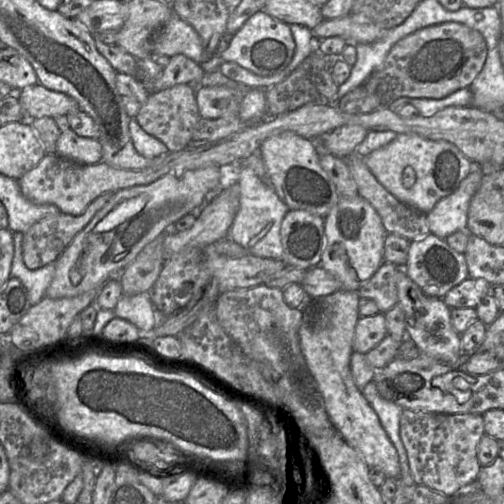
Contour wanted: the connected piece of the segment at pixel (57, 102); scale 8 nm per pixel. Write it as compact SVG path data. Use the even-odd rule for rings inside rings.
M39 82L15 93L28 122L42 117L54 119L79 109L77 102L73 98L64 93L50 90Z

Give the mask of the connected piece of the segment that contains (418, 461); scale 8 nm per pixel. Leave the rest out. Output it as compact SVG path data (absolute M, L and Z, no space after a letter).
M404 409L400 418L400 436L414 482L447 496L454 496L476 484L482 468L477 456L478 444L484 434L484 420L479 413L440 414Z

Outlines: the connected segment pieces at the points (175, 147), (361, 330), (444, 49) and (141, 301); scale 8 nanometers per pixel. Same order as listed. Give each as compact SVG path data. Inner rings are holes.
M182 84L162 91L152 91L135 116L142 129L163 142L169 152L178 152L189 147L193 132L201 118L195 89L195 86Z
M384 313L360 317L354 331L353 351L366 354L382 341L386 335Z
M445 22L428 26L397 41L383 64L360 86L352 89L336 106L345 113L369 113L400 97L441 99L469 87L487 57L483 35L464 24Z
M150 292L122 296L113 311L116 318L132 323L142 333L151 332L156 326L155 308Z

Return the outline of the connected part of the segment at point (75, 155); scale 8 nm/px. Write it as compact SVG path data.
M69 129L61 132L55 154L81 164L98 164L102 160L102 147L98 140L78 136Z

